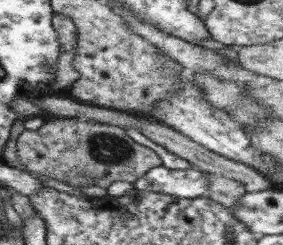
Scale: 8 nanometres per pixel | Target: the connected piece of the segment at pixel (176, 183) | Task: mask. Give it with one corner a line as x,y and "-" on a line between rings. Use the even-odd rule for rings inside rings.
163,165
150,169
133,183
141,191
153,191
175,198
196,199
206,197
208,179
198,168
169,169

